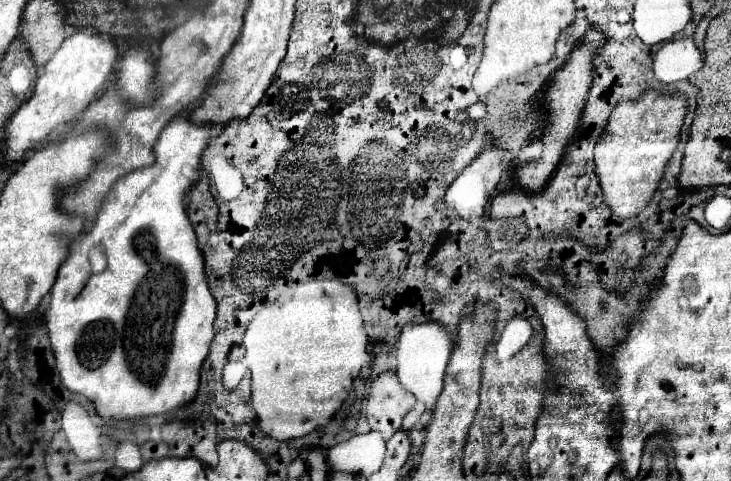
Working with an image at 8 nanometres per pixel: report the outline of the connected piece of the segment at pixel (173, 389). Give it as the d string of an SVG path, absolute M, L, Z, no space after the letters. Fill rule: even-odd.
M186 114L174 118L168 128L164 128L164 132L160 132L156 144L154 144L154 154L156 154L156 164L136 170L128 176L124 176L124 180L116 180L116 184L112 184L112 192L108 192L108 196L104 198L104 204L100 204L100 212L96 214L96 222L92 226L92 230L88 234L78 236L72 246L70 246L70 254L64 260L64 264L58 270L56 276L56 284L52 286L52 296L50 296L50 308L46 310L46 330L50 336L50 344L52 344L52 352L56 356L56 368L60 372L60 378L64 382L64 386L70 392L82 394L84 398L88 398L94 408L96 414L100 418L112 418L112 420L136 420L136 418L146 418L146 416L158 416L164 412L172 412L176 408L188 406L198 392L198 382L200 382L200 368L210 352L210 344L214 340L214 328L212 322L216 318L216 300L208 288L206 282L206 274L204 274L204 258L202 252L198 248L198 240L194 234L194 228L186 216L184 210L184 194L190 188L190 180L184 176L184 168L194 168L198 170L200 158L206 150L210 142L210 124L192 124ZM96 244L104 246L106 258L108 258L108 268L102 274L92 274L90 270L90 262L88 262L88 250Z

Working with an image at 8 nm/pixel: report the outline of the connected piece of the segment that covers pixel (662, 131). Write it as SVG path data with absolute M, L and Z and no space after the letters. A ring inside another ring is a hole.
M654 90L644 92L644 96L640 96L640 100L634 102L622 102L614 108L606 132L604 136L598 140L596 144L596 174L600 178L600 186L604 192L604 202L610 206L610 210L618 216L618 218L632 218L636 214L640 214L646 204L650 202L652 194L658 188L658 182L662 178L664 166L670 160L672 152L678 146L680 140L680 126L686 114L686 102L684 96L660 96Z

